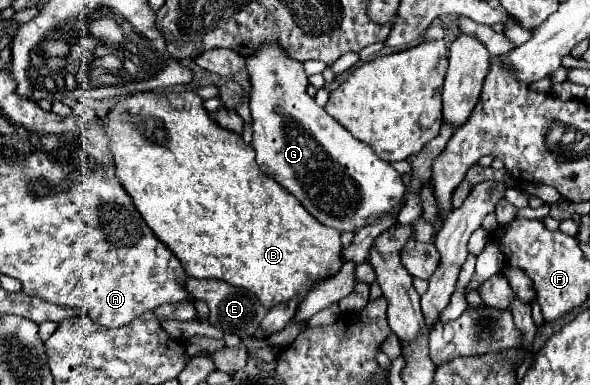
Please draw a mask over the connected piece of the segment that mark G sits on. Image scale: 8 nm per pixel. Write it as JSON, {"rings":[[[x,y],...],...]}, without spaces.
{"rings":[[[268,41],[258,53],[246,57],[246,71],[252,85],[250,115],[256,163],[262,173],[292,193],[314,219],[338,231],[358,231],[402,205],[400,173],[316,105],[306,93],[310,83],[300,61],[286,57],[280,45]]]}

